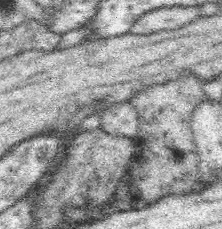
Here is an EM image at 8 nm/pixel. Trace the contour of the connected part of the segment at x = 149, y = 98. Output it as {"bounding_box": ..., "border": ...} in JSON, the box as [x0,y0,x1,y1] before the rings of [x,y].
{"bounding_box":[127,74,203,204],"border":[[[187,74],[177,82],[147,88],[129,100],[139,114],[139,130],[133,139],[134,158],[127,176],[139,190],[139,198],[148,204],[158,202],[168,195],[191,193],[199,186],[199,158],[189,122],[193,110],[203,102],[203,96],[201,80],[193,74]]]}

